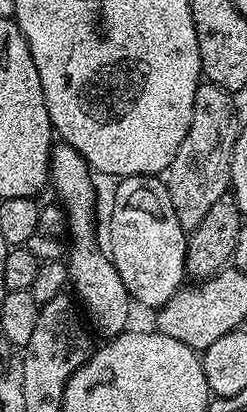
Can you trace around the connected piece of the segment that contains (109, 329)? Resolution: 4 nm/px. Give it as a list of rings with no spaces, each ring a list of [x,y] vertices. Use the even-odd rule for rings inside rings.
[[[63,142],[53,143],[48,178],[51,191],[56,191],[55,199],[64,210],[67,235],[72,235],[72,244],[70,240],[70,247],[66,252],[70,288],[82,305],[87,323],[93,329],[96,327],[104,338],[111,338],[119,336],[129,327],[128,315],[134,309],[134,304],[122,278],[118,278],[118,270],[111,259],[103,251],[96,252],[96,188],[92,185],[92,176],[94,177],[93,169],[89,168],[82,154],[74,150],[74,146]]]

